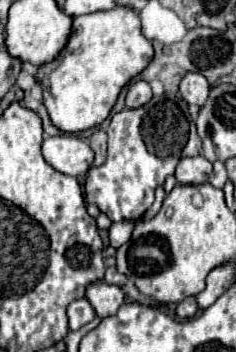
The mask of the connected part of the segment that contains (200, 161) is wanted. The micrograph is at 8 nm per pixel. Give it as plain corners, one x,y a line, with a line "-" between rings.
193,156
193,158
181,158
175,170
175,178
179,184
205,184
211,176
213,164
205,160
203,156

